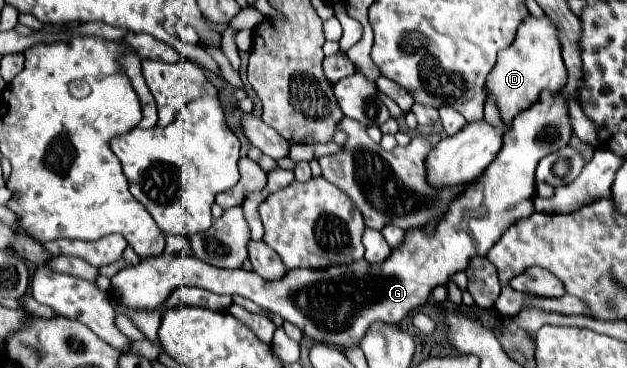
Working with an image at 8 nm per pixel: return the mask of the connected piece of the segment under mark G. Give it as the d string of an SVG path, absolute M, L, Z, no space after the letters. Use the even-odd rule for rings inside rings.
M543 93L541 99L539 99L533 107L529 107L527 111L523 111L521 115L517 115L517 117L513 119L513 123L507 127L507 131L505 131L505 135L503 135L503 147L501 147L501 151L497 153L497 157L493 159L493 163L485 169L485 173L479 175L479 177L475 177L471 183L467 183L465 189L463 189L459 195L455 195L455 199L449 203L449 207L447 207L447 211L445 211L443 215L439 215L437 219L429 221L429 223L427 223L425 227L421 227L421 229L409 229L409 231L405 233L405 243L401 243L401 247L395 247L395 249L391 251L391 255L389 255L383 263L371 265L371 263L367 263L365 259L359 259L357 263L349 263L349 265L341 265L341 267L325 267L325 269L321 269L321 271L297 269L297 271L289 271L289 273L287 273L283 279L279 279L279 281L265 281L265 279L261 279L257 273L247 273L245 269L219 269L219 267L213 267L213 265L209 265L209 263L205 263L205 261L201 261L201 259L197 259L197 257L189 257L189 255L159 255L159 257L147 257L147 259L145 259L143 263L139 263L137 267L125 267L125 269L121 269L121 271L111 279L111 293L113 293L113 297L119 301L119 305L123 305L123 307L127 307L127 309L139 309L139 311L155 311L155 309L163 307L163 305L165 305L165 297L169 297L169 295L173 293L173 289L177 289L177 287L181 287L181 285L201 287L201 289L213 291L213 293L217 293L217 295L241 295L241 297L245 297L245 299L251 299L251 301L257 303L259 307L263 307L263 309L267 309L267 311L271 311L271 313L283 317L285 321L297 325L307 337L317 339L319 343L327 343L327 345L333 345L333 347L353 347L353 345L359 345L359 341L363 339L363 335L367 333L367 329L369 329L373 323L379 323L379 321L381 321L381 323L385 323L385 325L397 325L397 323L399 323L403 317L407 317L413 309L425 305L427 299L429 299L429 295L431 295L431 291L433 291L437 285L445 285L451 275L455 275L457 271L467 269L469 259L473 259L475 255L479 255L479 257L487 255L487 251L489 251L489 249L493 247L493 243L503 235L503 231L509 227L509 223L515 223L517 219L529 217L529 215L533 213L535 167L537 167L537 163L539 163L545 155L549 155L549 153L553 153L553 151L565 147L565 145L569 143L571 133L573 133L573 129L571 129L571 123L569 123L569 113L567 113L567 105L565 105L565 97L563 97L561 93L559 93L559 95Z

